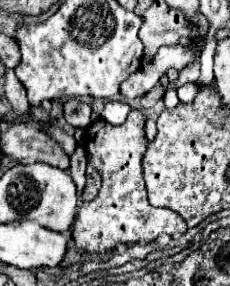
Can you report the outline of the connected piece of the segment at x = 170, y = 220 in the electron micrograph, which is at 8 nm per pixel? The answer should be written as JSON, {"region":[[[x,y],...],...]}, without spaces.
{"region":[[[132,111],[122,125],[110,125],[104,119],[94,121],[84,131],[84,149],[88,163],[100,173],[102,187],[94,201],[80,203],[78,217],[72,227],[72,237],[82,251],[106,251],[118,243],[148,243],[158,235],[182,235],[188,231],[184,219],[164,207],[148,203],[148,191],[142,175],[142,159],[150,145],[144,133],[146,117]]]}

